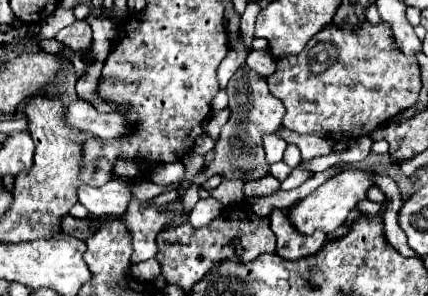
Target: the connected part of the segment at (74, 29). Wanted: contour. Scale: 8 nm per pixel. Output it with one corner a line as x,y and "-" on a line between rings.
75,21
73,25
61,29
57,35
55,35
57,41
61,41
65,47
73,49
73,51
87,51
91,47
91,39
93,39
93,31
89,27
87,21

